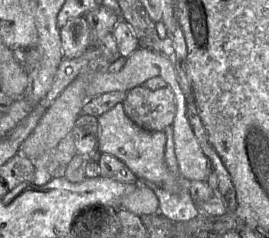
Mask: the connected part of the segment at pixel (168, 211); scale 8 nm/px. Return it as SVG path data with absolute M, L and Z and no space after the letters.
M156 185L150 186L159 199L158 212L165 217L173 221L189 221L201 213L185 190L182 189L180 193L172 193Z

